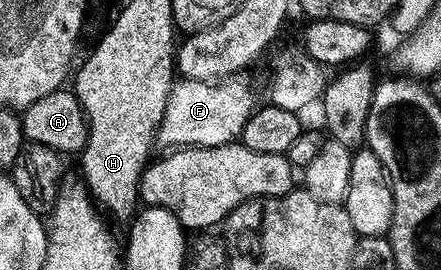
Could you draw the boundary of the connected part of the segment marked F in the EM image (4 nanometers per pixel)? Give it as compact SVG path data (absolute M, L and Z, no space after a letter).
M245 71L237 72L215 82L188 77L176 80L157 131L158 146L164 149L218 147L240 138L257 105L248 75Z

